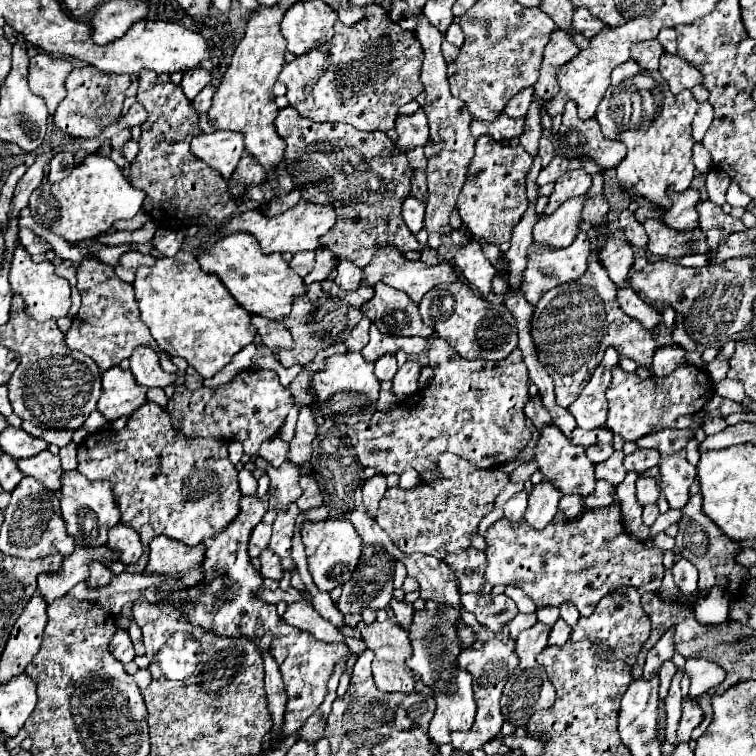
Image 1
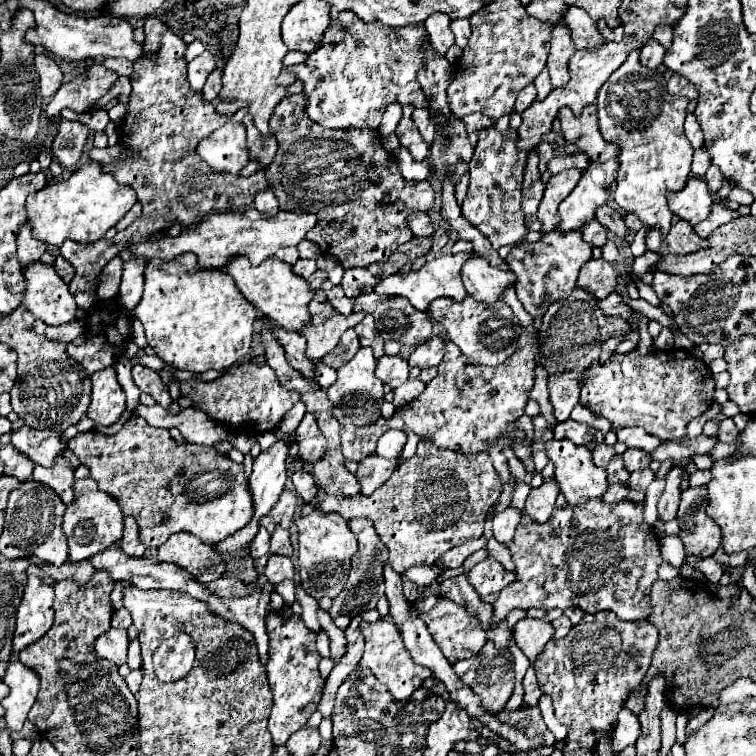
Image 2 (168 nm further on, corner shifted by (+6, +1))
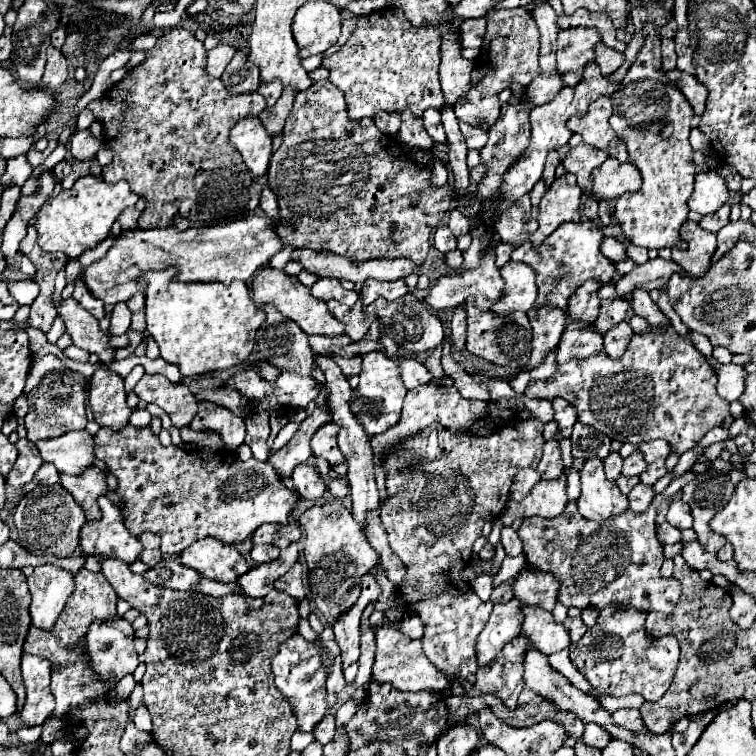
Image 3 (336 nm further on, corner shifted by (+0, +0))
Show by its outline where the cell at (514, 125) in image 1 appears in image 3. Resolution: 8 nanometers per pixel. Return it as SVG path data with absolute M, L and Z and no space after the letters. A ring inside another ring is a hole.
M460 124L460 130L466 138L466 144L468 148L474 148L474 150L482 150L486 140L488 140L488 132L486 130L480 130L480 128L474 128L474 126L468 126L468 124Z

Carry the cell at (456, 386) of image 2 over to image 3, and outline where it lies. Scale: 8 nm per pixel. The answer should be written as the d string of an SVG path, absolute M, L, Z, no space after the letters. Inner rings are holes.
M532 308L528 312L528 318L530 318L530 324L532 324L532 358L530 358L530 364L528 368L534 368L538 366L546 354L550 350L554 350L558 346L558 340L562 336L562 332L566 330L566 324L568 324L568 318L566 318L566 312L562 312L560 308Z

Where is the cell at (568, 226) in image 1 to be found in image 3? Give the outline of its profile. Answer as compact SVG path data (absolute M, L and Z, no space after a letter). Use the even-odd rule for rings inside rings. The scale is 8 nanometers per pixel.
M608 158L602 168L594 170L592 194L596 198L620 198L624 192L636 192L642 186L642 178L634 164Z

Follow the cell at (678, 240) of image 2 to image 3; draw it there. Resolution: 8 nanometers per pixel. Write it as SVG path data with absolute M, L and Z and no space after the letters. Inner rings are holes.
M696 224L696 242L688 250L674 248L672 260L680 264L690 278L702 278L710 268L714 252L716 252L716 234L710 234Z

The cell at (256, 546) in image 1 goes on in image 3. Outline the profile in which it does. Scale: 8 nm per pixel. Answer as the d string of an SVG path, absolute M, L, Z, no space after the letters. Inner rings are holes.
M258 544L258 546L252 548L250 556L256 564L264 564L264 562L276 560L280 556L280 550L276 546L270 546L270 544Z

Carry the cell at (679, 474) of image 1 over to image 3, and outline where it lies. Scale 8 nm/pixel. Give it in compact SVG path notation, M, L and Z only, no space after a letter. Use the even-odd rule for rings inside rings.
M676 500L672 502L670 510L668 510L668 522L678 528L678 530L686 530L686 528L692 528L692 514L690 514L690 506L684 504L682 500Z

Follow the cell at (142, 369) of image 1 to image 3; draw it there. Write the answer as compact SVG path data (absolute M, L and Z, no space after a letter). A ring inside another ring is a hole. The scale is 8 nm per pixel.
M144 374L136 384L134 392L148 404L160 406L172 420L176 428L190 426L194 416L198 414L198 404L184 384L172 384L164 376Z

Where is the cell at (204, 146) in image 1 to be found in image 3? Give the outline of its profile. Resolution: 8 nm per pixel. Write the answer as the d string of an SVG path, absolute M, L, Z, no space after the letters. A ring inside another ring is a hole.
M242 118L230 132L230 142L244 156L244 164L254 176L268 172L272 156L272 136L258 118Z

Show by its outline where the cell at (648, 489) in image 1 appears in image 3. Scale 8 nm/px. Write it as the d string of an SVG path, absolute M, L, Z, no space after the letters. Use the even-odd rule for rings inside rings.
M658 458L658 460L654 460L654 462L640 474L640 482L652 486L652 484L654 484L658 478L662 478L666 472L668 472L668 470L666 470L666 460Z

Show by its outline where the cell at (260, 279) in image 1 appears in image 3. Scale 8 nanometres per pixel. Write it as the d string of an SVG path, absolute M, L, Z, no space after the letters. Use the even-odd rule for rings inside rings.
M262 268L254 280L252 286L252 296L254 302L258 306L264 304L274 304L278 308L278 312L282 312L286 318L294 320L308 336L318 334L318 336L342 336L344 334L344 324L338 322L326 302L314 300L314 296L310 296L310 288L306 288L304 284L300 284L300 280L296 276L288 276L282 270L272 270L272 268Z

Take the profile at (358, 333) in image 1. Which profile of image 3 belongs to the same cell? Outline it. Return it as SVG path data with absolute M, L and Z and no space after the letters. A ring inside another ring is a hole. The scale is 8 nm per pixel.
M332 356L334 362L340 366L340 370L346 376L356 376L360 372L360 364L362 364L362 356L354 356L354 358L342 358L342 356Z

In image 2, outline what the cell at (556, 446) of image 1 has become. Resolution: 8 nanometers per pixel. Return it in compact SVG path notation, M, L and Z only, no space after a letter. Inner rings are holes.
M550 439L546 455L556 467L554 479L570 505L576 505L580 497L602 497L608 487L606 471L592 463L588 449L576 447L566 439Z

